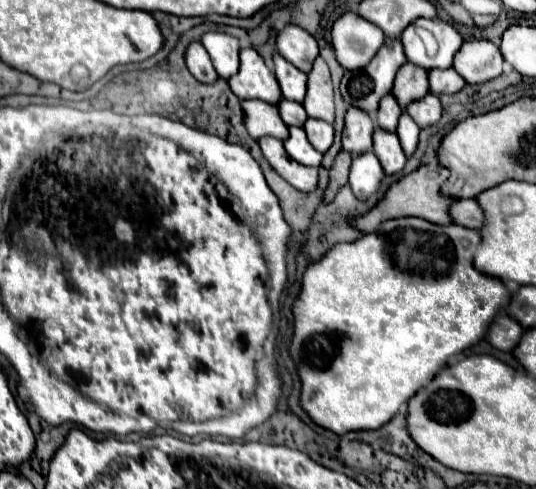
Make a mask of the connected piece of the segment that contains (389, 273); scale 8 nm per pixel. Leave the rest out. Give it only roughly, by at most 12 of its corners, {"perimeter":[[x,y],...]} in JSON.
{"perimeter":[[418,217],[306,267],[300,407],[378,429],[508,305]]}

